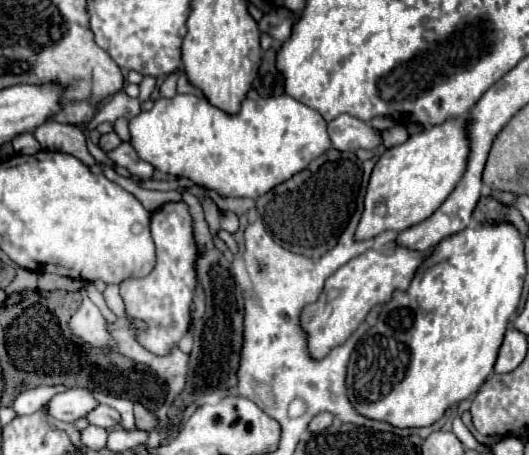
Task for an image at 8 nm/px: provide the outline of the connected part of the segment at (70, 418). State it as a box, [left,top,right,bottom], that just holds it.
[49,388,99,422]

